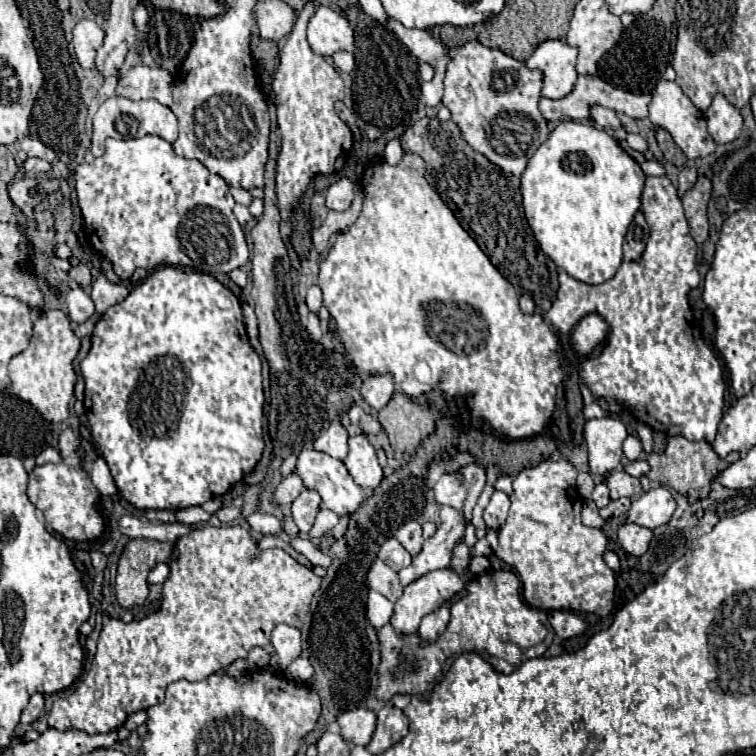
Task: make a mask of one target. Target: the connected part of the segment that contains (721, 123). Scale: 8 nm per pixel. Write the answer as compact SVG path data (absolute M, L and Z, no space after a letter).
M722 94L712 96L712 104L704 112L704 116L708 122L708 132L712 134L716 144L734 142L742 132L740 112Z

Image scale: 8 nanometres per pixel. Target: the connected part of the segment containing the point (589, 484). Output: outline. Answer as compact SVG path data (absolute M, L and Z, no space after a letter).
M583 472L578 475L576 485L580 495L584 499L591 498L595 483L588 472Z

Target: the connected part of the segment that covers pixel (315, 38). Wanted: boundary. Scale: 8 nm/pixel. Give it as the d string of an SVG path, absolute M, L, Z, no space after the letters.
M318 6L308 22L308 42L320 56L332 56L338 50L354 50L354 30L342 12L330 6Z

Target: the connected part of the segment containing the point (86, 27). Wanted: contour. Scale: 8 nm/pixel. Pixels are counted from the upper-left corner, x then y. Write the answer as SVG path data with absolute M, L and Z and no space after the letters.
M82 20L74 28L74 50L82 68L94 68L96 50L102 46L106 32L94 20Z

